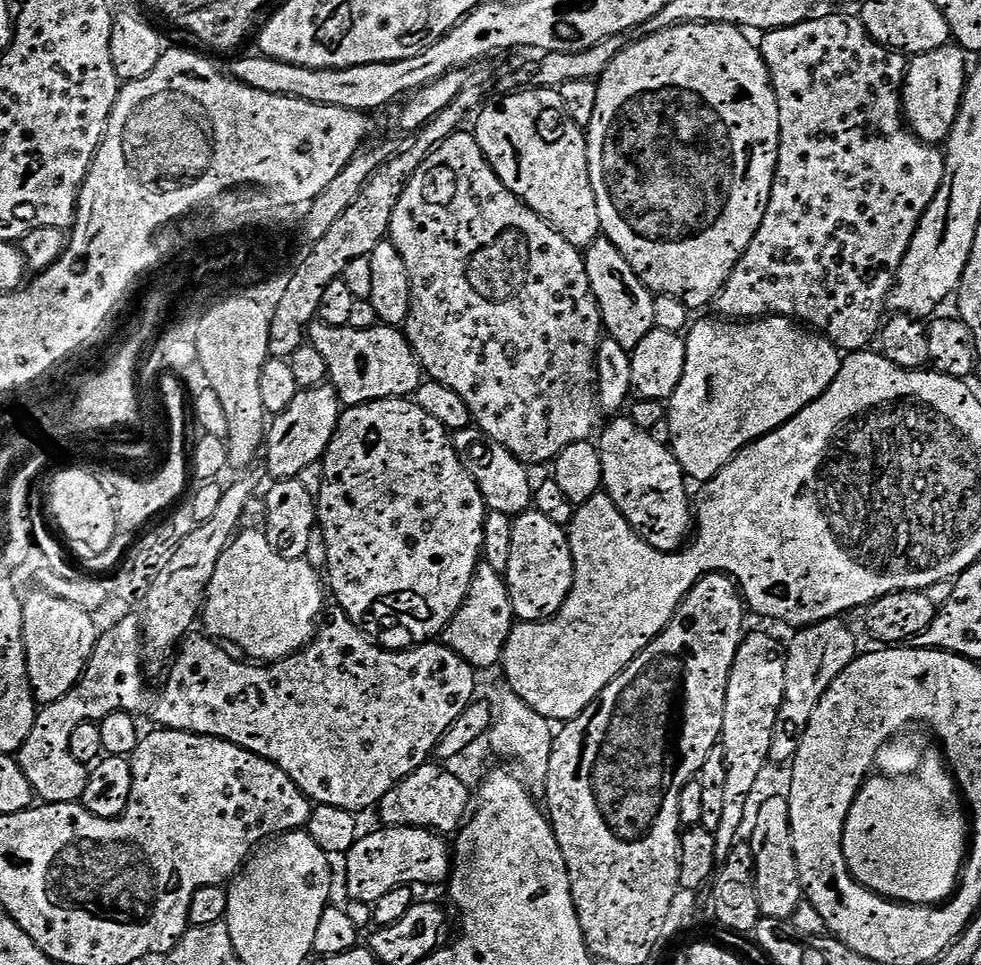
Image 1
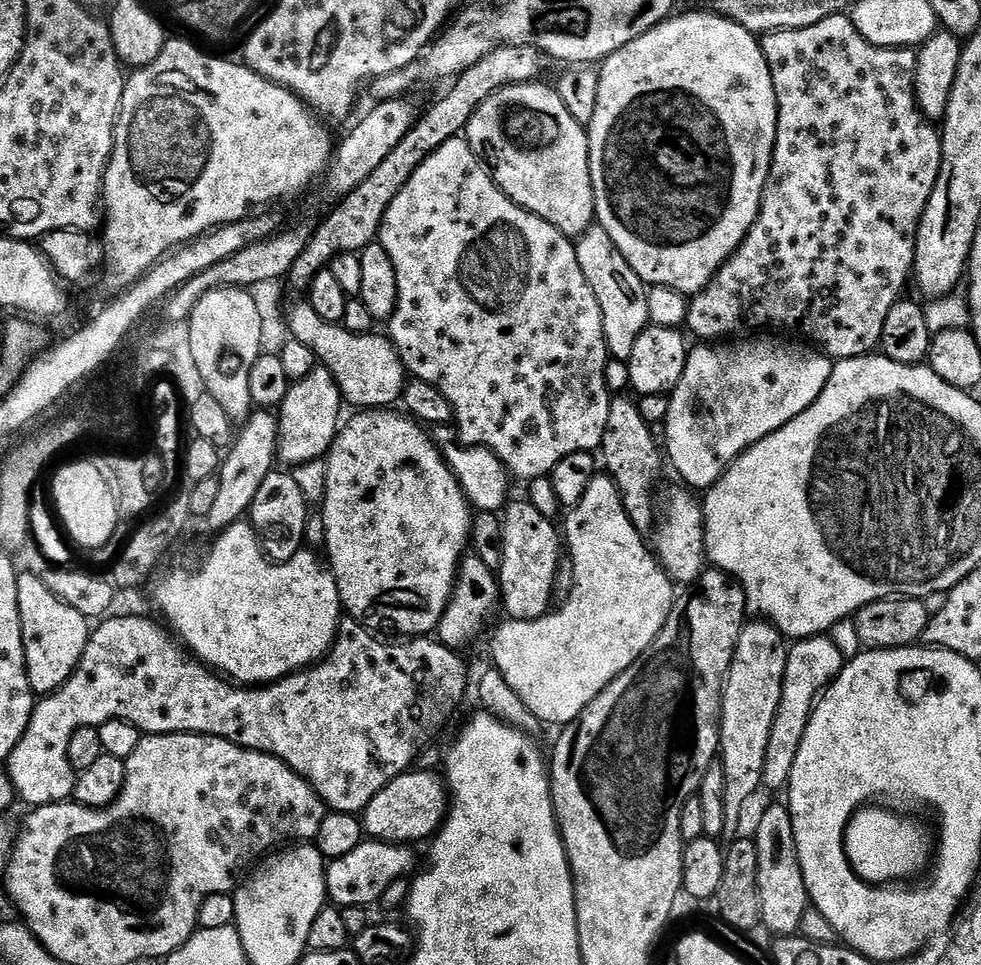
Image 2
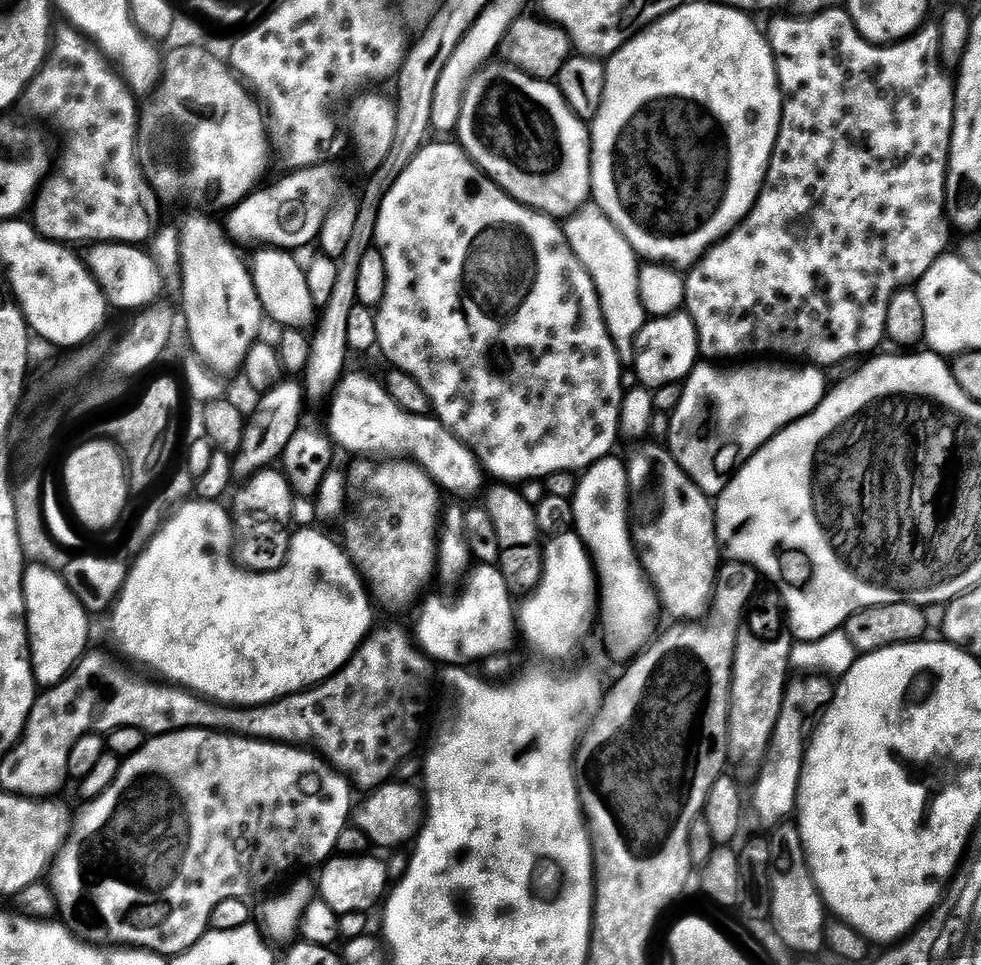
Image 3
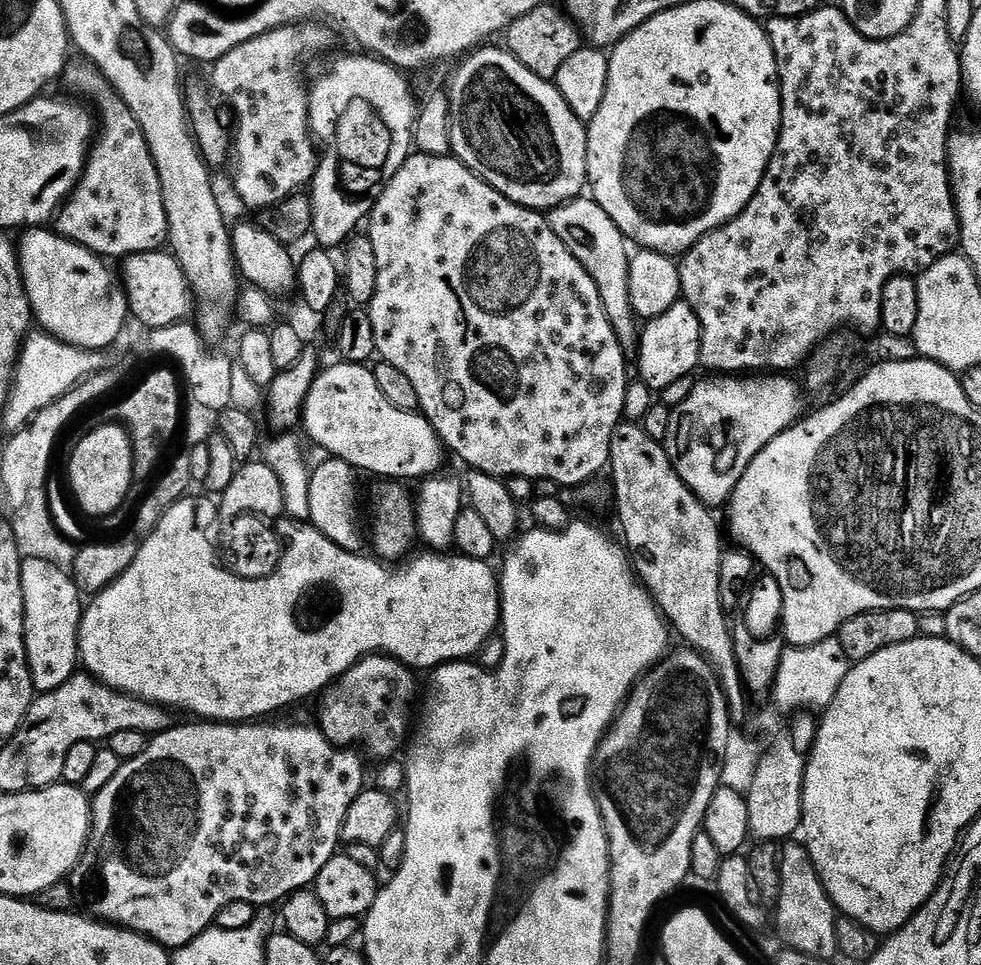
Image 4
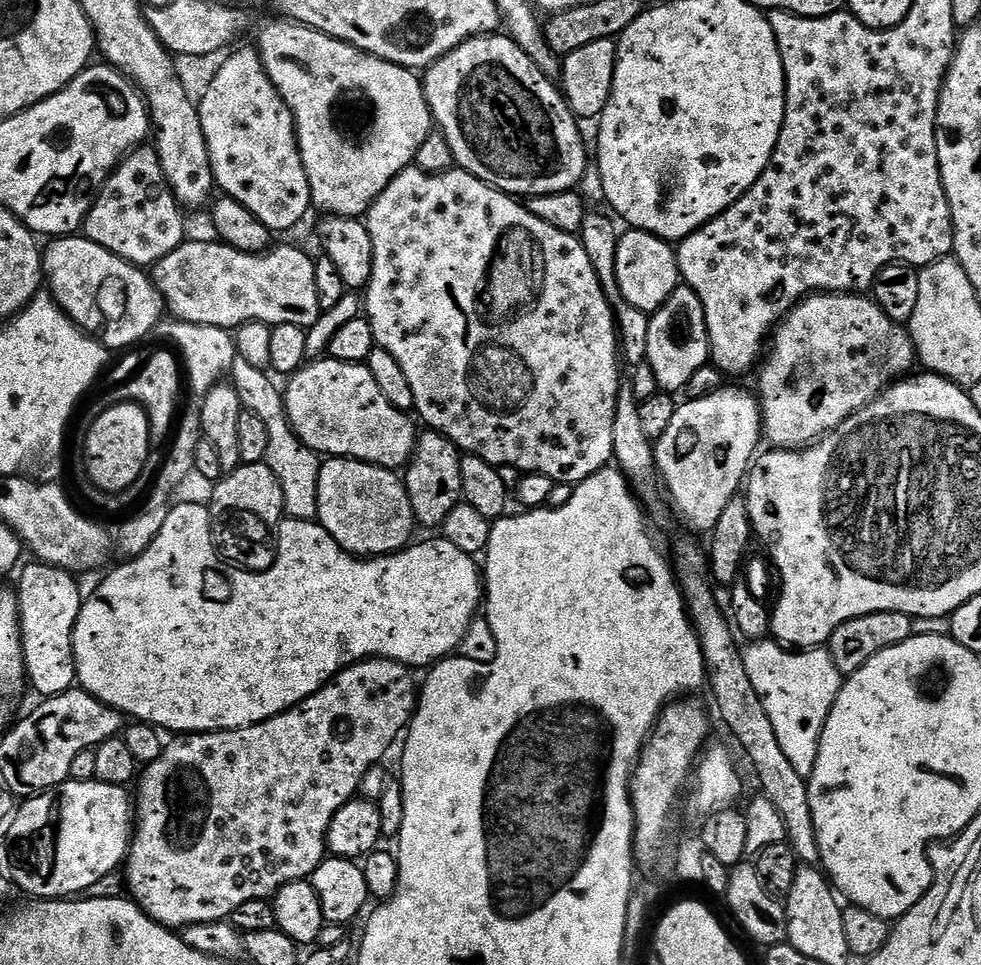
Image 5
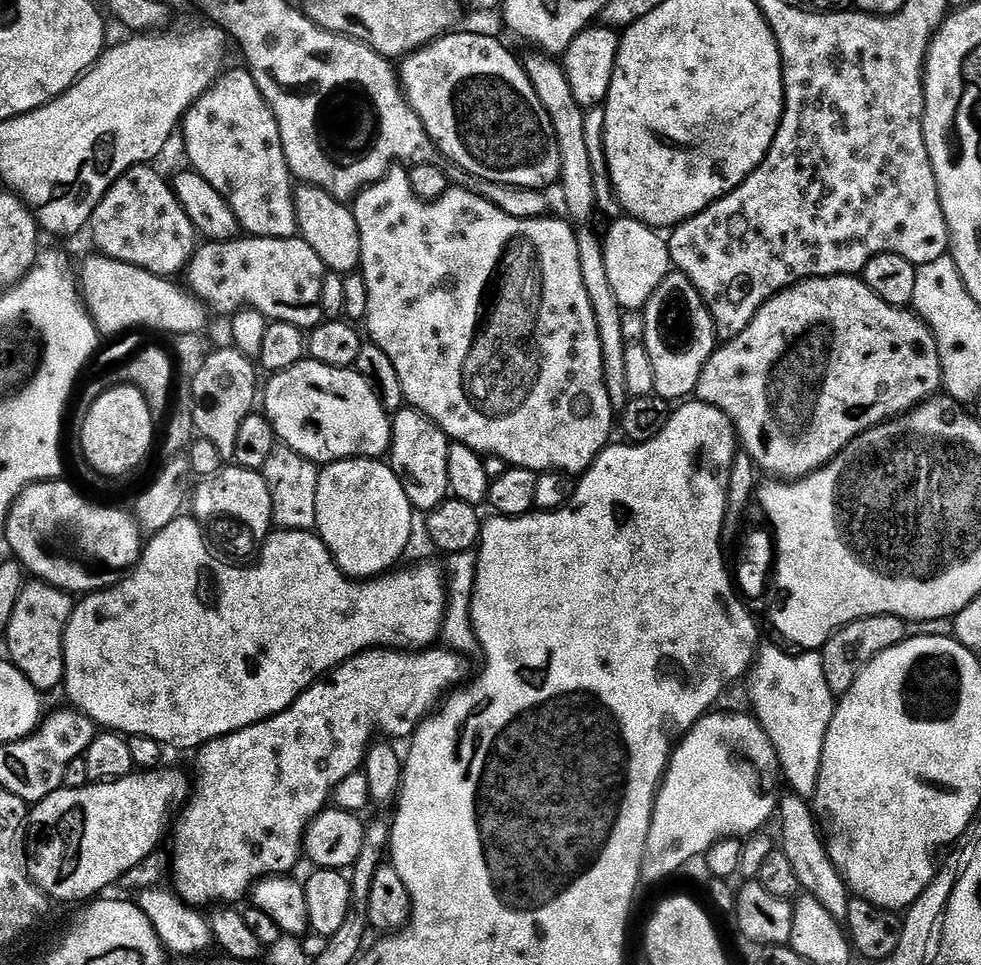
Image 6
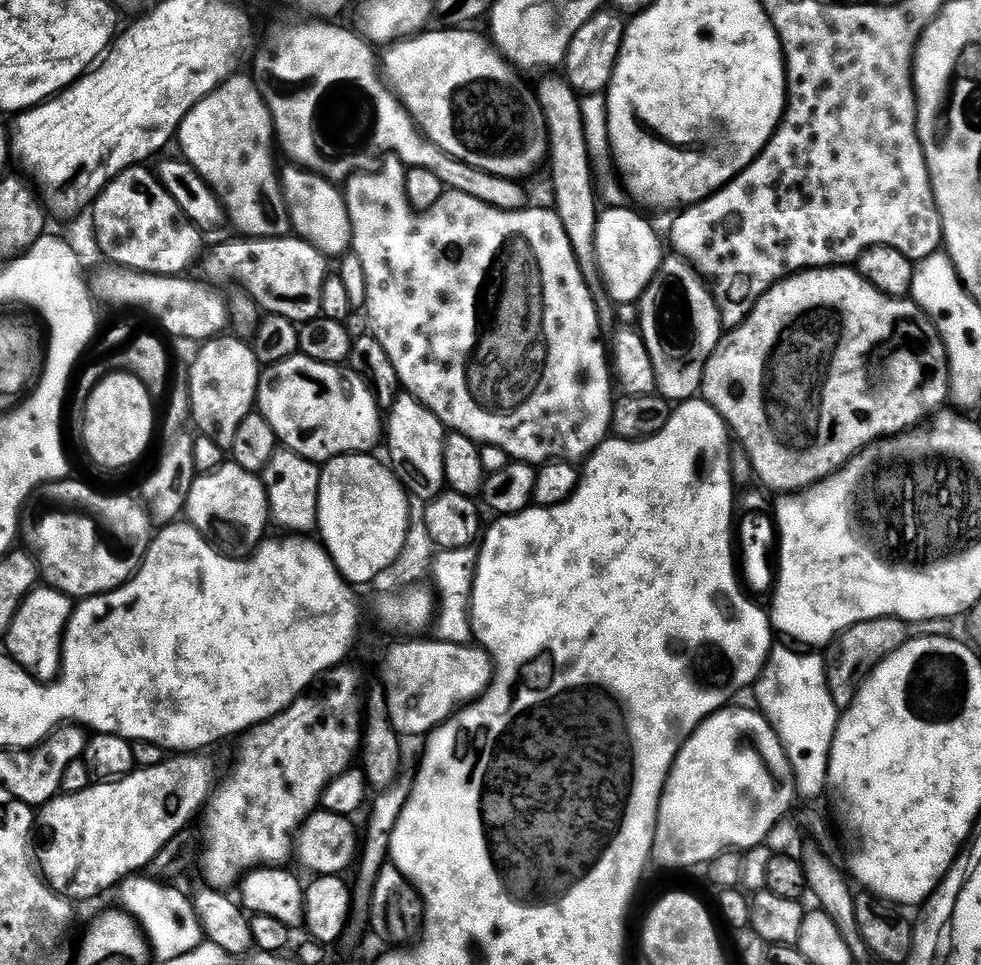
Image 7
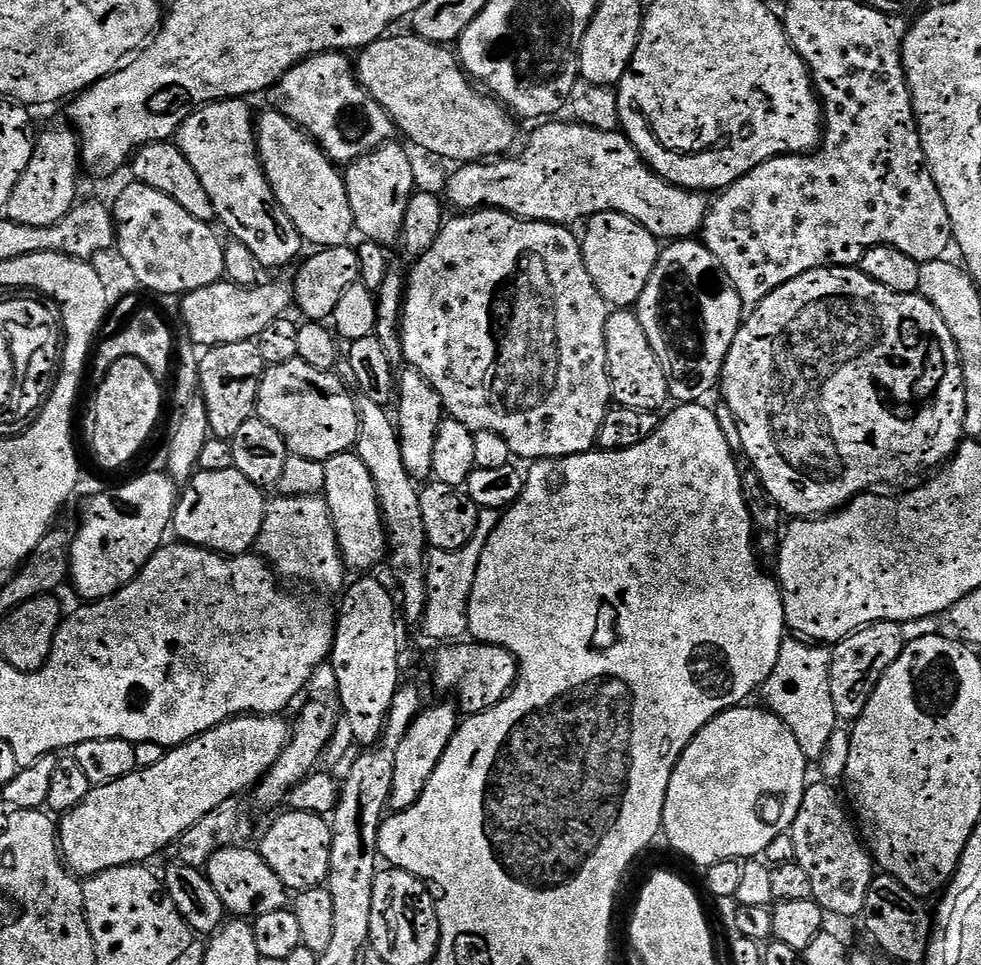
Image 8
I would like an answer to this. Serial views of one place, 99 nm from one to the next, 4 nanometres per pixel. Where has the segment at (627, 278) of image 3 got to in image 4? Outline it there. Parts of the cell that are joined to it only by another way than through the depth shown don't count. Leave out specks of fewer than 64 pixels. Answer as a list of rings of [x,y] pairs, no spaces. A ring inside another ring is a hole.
[[[577,198],[569,200],[567,204],[560,204],[547,213],[546,219],[550,230],[554,230],[558,238],[562,238],[570,254],[574,254],[574,258],[582,262],[590,278],[594,278],[594,286],[598,286],[603,309],[614,327],[615,336],[624,348],[625,359],[635,361],[638,356],[640,330],[629,298],[630,244],[624,231],[616,225],[614,218],[610,218],[610,214],[606,214],[606,210],[602,210],[602,206],[598,206],[598,202],[591,198]]]

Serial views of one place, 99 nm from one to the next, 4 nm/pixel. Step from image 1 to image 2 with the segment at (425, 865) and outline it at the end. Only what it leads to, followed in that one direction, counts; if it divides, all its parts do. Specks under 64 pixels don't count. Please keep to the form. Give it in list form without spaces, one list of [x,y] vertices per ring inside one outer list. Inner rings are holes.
[[[365,839],[350,854],[331,861],[328,870],[328,895],[333,905],[341,909],[372,906],[375,900],[384,900],[386,890],[394,881],[407,877],[412,868],[411,847],[403,844],[386,844],[382,840]]]

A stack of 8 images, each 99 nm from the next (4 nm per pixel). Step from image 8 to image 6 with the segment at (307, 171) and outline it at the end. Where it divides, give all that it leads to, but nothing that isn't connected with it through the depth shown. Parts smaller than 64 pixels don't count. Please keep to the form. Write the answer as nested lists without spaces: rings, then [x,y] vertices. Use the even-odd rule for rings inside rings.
[[[311,186],[295,189],[296,226],[299,235],[318,254],[328,272],[352,274],[360,266],[360,235],[356,213],[345,201],[335,200],[326,190]]]

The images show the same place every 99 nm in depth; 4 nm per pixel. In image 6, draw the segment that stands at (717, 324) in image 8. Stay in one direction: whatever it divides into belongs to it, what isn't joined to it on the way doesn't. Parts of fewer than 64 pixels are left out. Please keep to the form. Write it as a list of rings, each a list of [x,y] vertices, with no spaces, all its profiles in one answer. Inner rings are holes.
[[[671,271],[654,290],[642,309],[644,337],[642,343],[654,366],[655,395],[671,402],[684,402],[695,393],[698,378],[718,347],[712,315],[698,290],[681,272]]]

